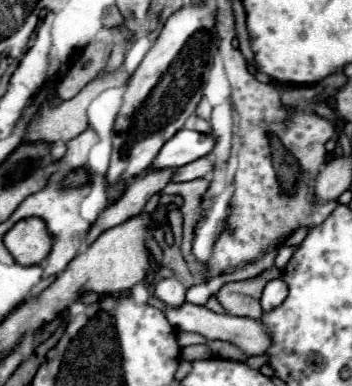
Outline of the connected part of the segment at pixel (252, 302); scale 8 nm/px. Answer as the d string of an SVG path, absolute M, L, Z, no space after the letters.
M269 269L269 271L263 271L261 275L257 275L253 279L247 279L247 281L225 283L215 297L229 315L261 319L261 315L263 315L261 303L259 303L261 291L269 279L275 279L279 275L281 273L277 269Z

